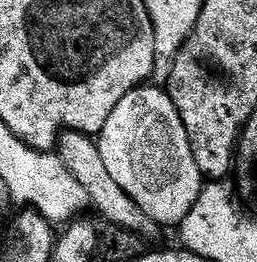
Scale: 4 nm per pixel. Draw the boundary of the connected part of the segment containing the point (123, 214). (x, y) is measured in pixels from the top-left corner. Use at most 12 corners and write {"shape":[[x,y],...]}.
{"shape":[[63,132],[62,165],[105,224],[156,245],[160,224],[110,177],[93,136]]}

